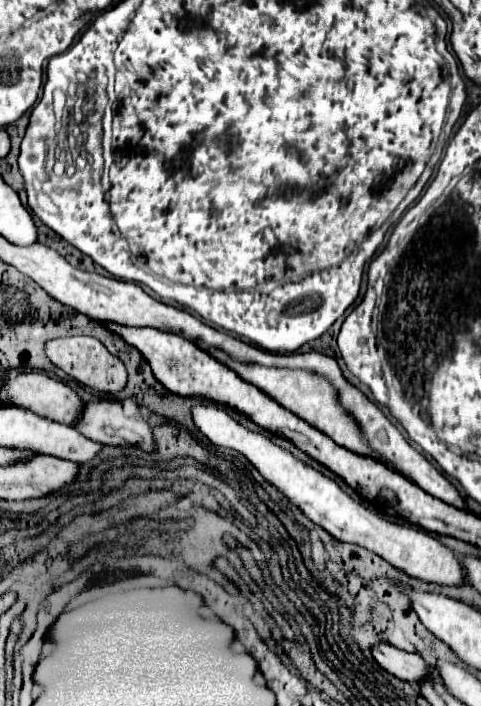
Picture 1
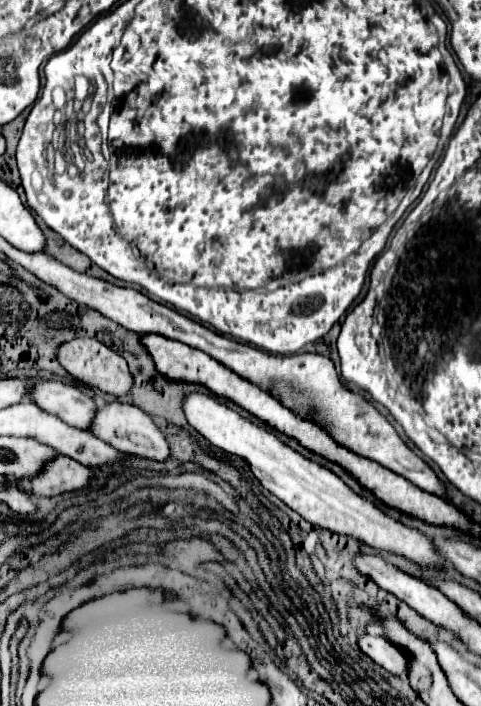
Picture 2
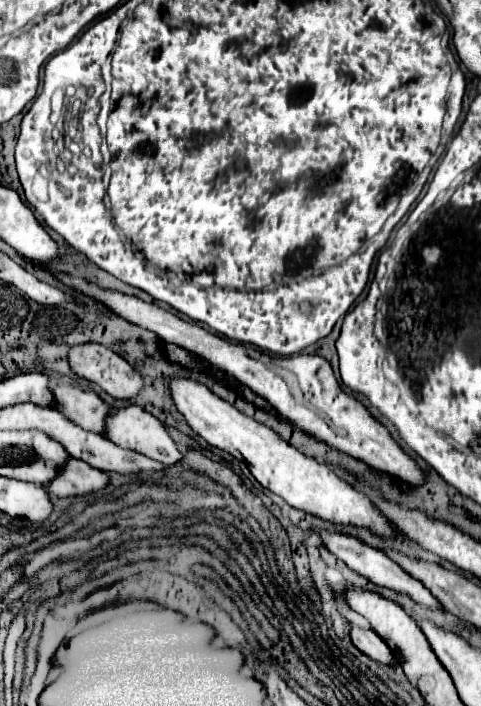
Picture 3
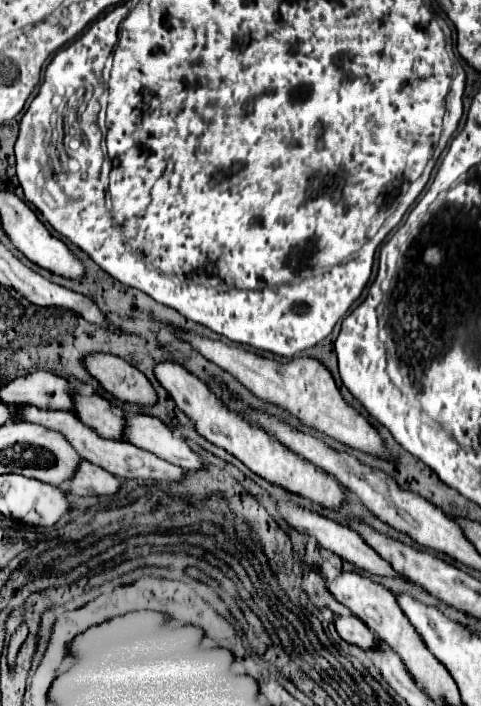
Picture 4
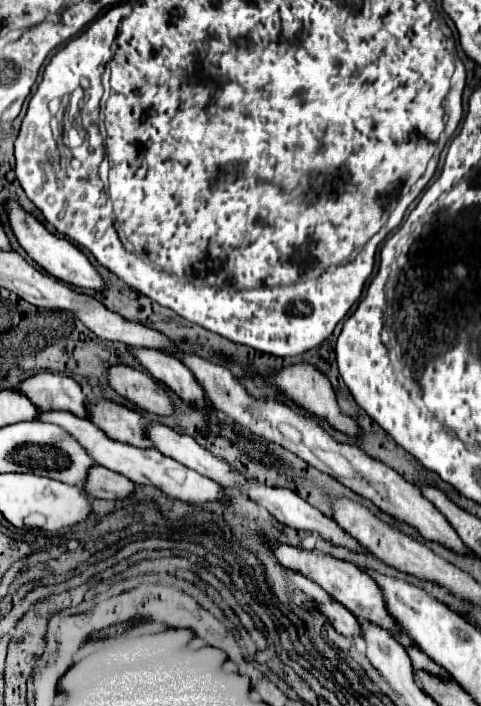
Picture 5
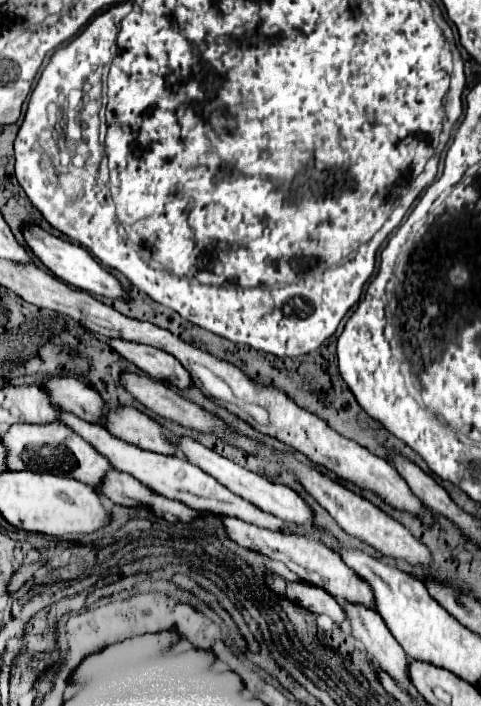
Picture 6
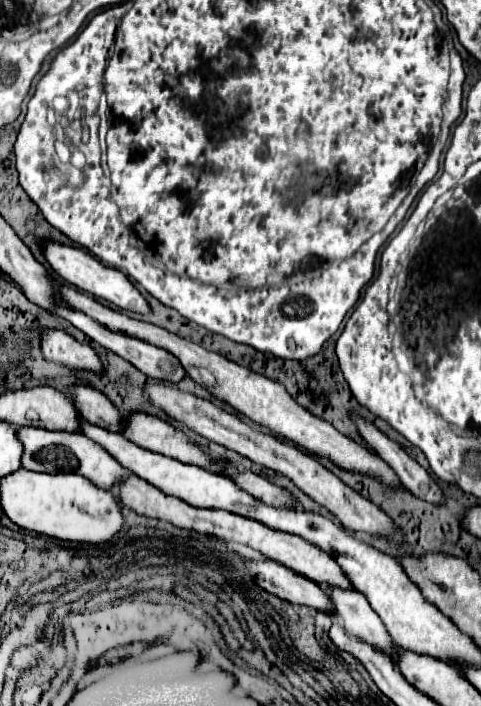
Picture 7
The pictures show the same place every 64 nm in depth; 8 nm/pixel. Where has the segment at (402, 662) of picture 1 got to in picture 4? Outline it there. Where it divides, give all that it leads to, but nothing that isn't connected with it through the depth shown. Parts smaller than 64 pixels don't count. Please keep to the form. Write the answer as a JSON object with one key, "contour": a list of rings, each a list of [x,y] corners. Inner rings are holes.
{"contour":[[[336,614],[334,618],[334,626],[338,630],[338,634],[346,640],[346,642],[352,642],[356,646],[362,646],[362,648],[370,648],[370,642],[374,642],[374,634],[368,630],[368,626],[358,620],[356,616],[342,616],[342,614]]]}

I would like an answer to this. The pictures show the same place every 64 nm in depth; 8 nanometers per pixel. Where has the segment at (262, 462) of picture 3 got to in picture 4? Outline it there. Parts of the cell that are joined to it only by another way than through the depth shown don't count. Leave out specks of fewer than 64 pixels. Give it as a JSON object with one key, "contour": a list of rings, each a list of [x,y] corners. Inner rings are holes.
{"contour":[[[158,362],[154,366],[154,374],[156,374],[156,380],[174,398],[178,408],[184,410],[196,422],[198,434],[202,434],[212,444],[224,448],[226,452],[242,460],[254,474],[266,478],[272,484],[282,486],[292,494],[310,498],[312,502],[318,502],[326,508],[338,508],[344,502],[344,490],[342,486],[338,486],[338,482],[334,482],[334,478],[328,478],[328,474],[324,474],[322,470],[316,470],[314,464],[302,460],[300,456],[284,448],[278,440],[270,438],[264,430],[254,430],[254,426],[248,426],[248,422],[242,422],[238,414],[230,414],[226,406],[218,406],[218,398],[210,394],[210,388],[202,380],[198,380],[192,372],[188,372],[184,366],[176,362]]]}

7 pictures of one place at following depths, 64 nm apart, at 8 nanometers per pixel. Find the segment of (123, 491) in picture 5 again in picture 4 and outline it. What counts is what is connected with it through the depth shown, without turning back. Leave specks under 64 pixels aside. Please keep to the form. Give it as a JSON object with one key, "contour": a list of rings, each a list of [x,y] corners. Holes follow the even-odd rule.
{"contour":[[[84,460],[82,466],[78,468],[78,474],[70,482],[68,490],[72,496],[112,496],[120,488],[122,488],[120,478]]]}

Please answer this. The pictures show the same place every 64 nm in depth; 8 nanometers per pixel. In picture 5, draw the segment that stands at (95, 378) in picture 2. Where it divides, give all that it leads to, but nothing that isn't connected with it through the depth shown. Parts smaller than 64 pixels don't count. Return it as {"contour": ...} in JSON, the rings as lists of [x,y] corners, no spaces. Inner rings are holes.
{"contour":[[[112,366],[108,370],[108,382],[120,396],[132,400],[142,410],[158,416],[176,414],[176,406],[172,398],[168,398],[164,386],[150,378],[146,372],[134,370],[130,366]]]}

